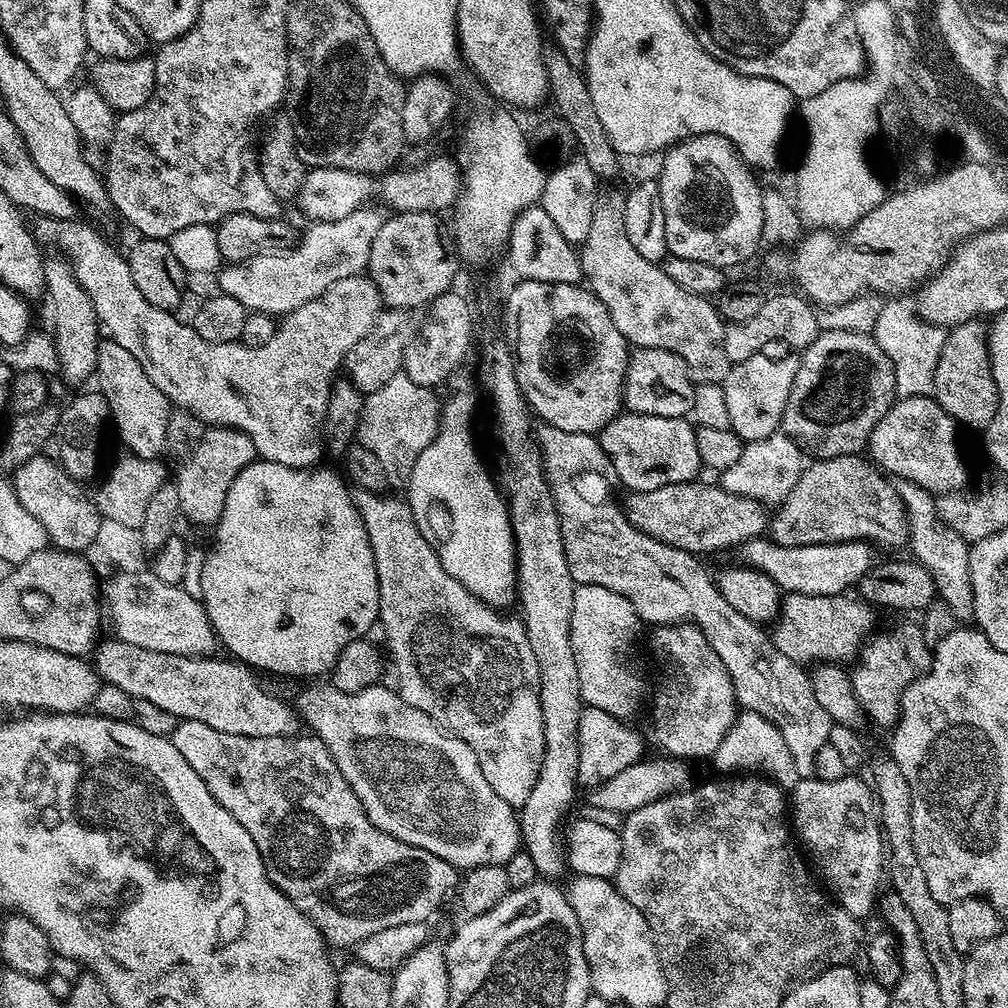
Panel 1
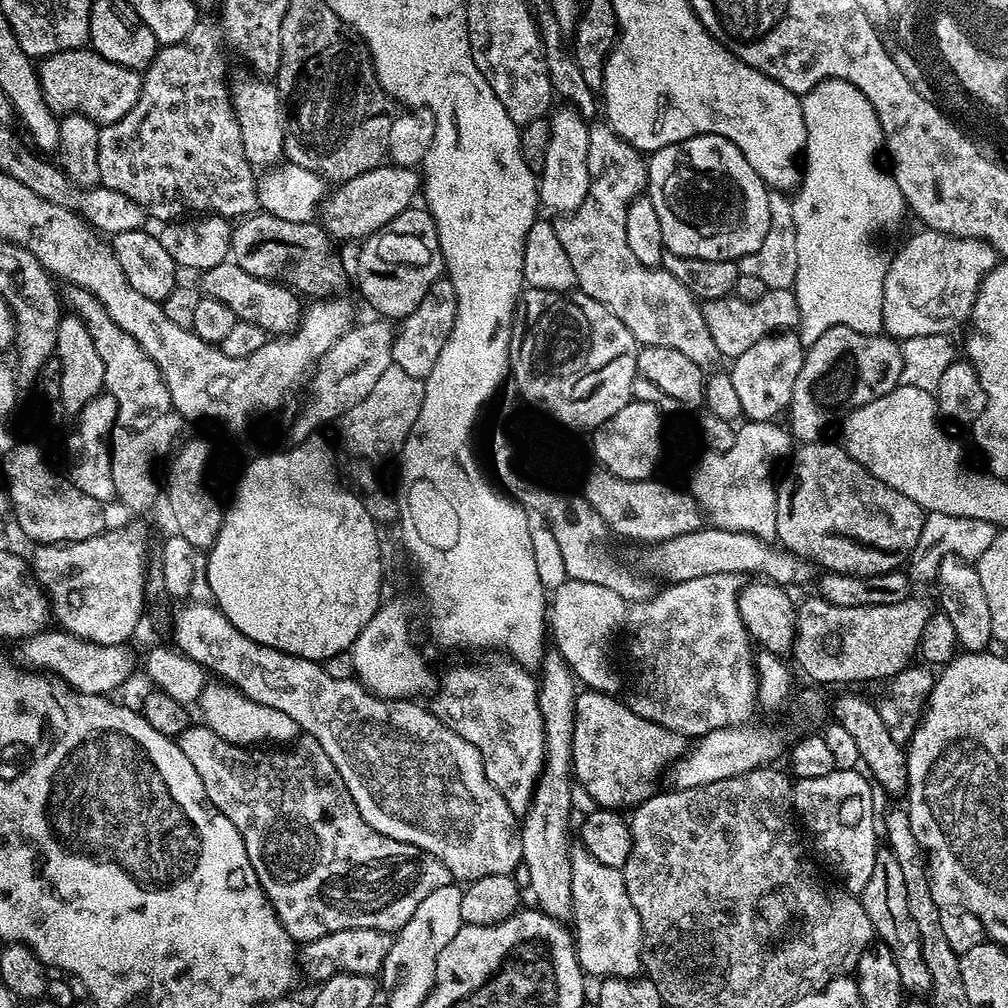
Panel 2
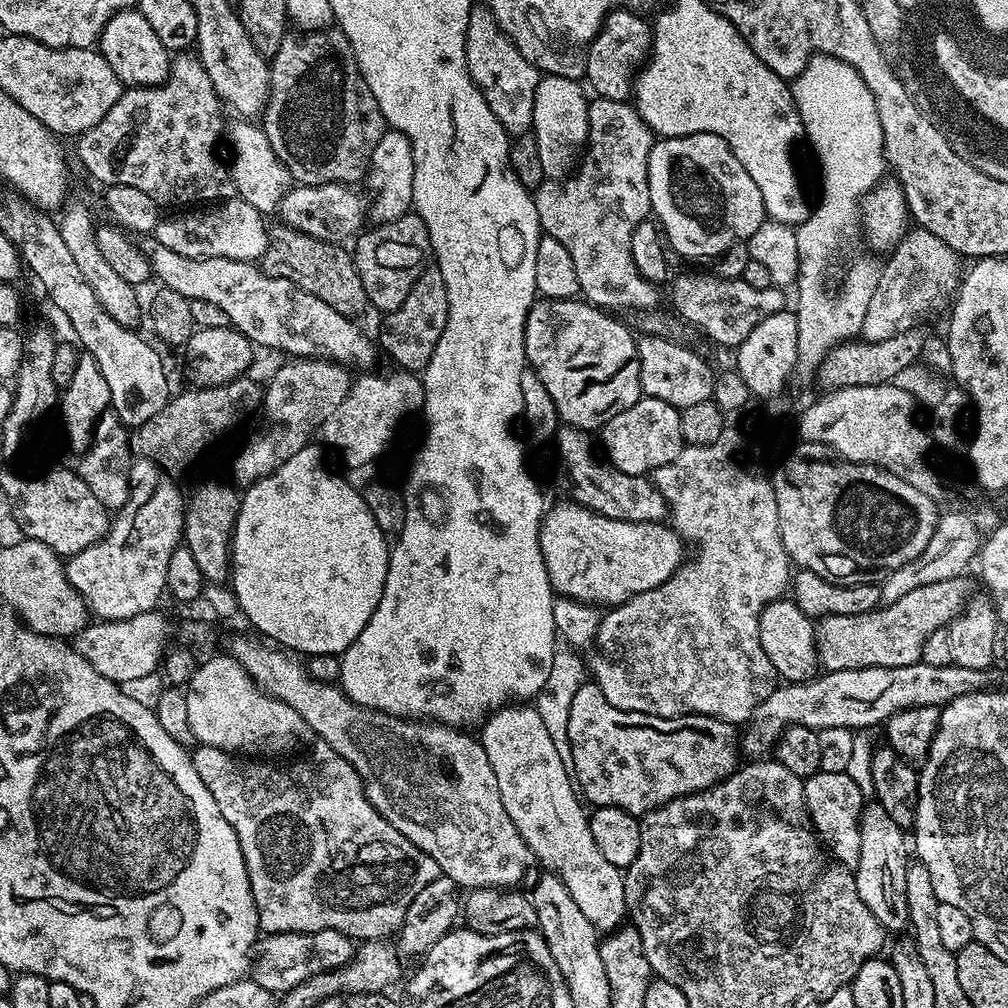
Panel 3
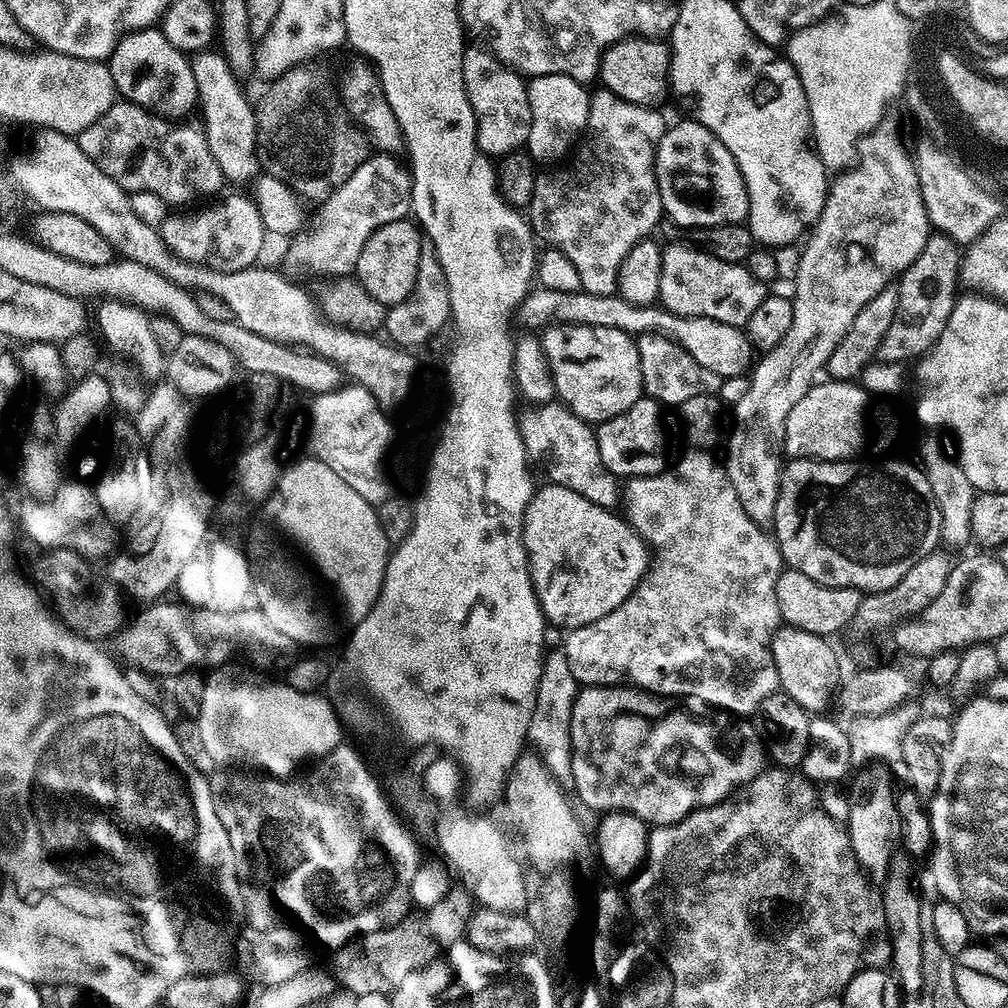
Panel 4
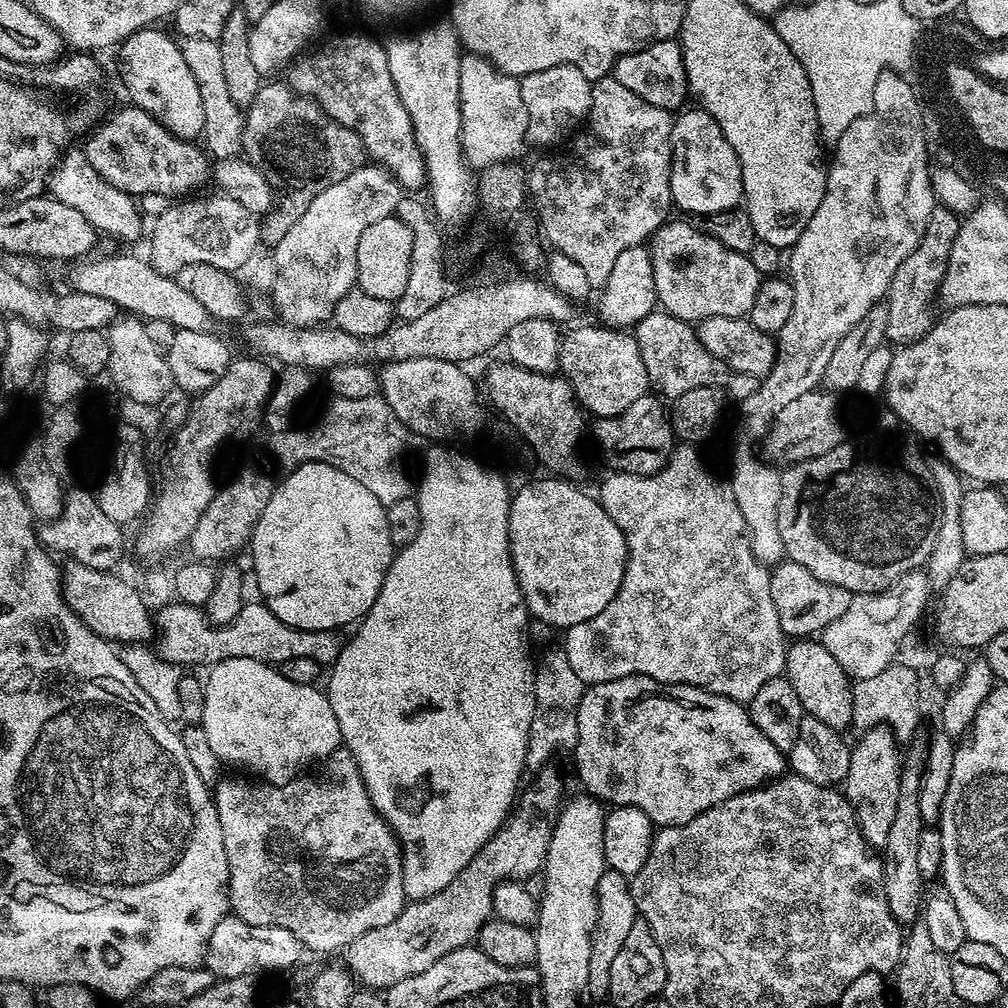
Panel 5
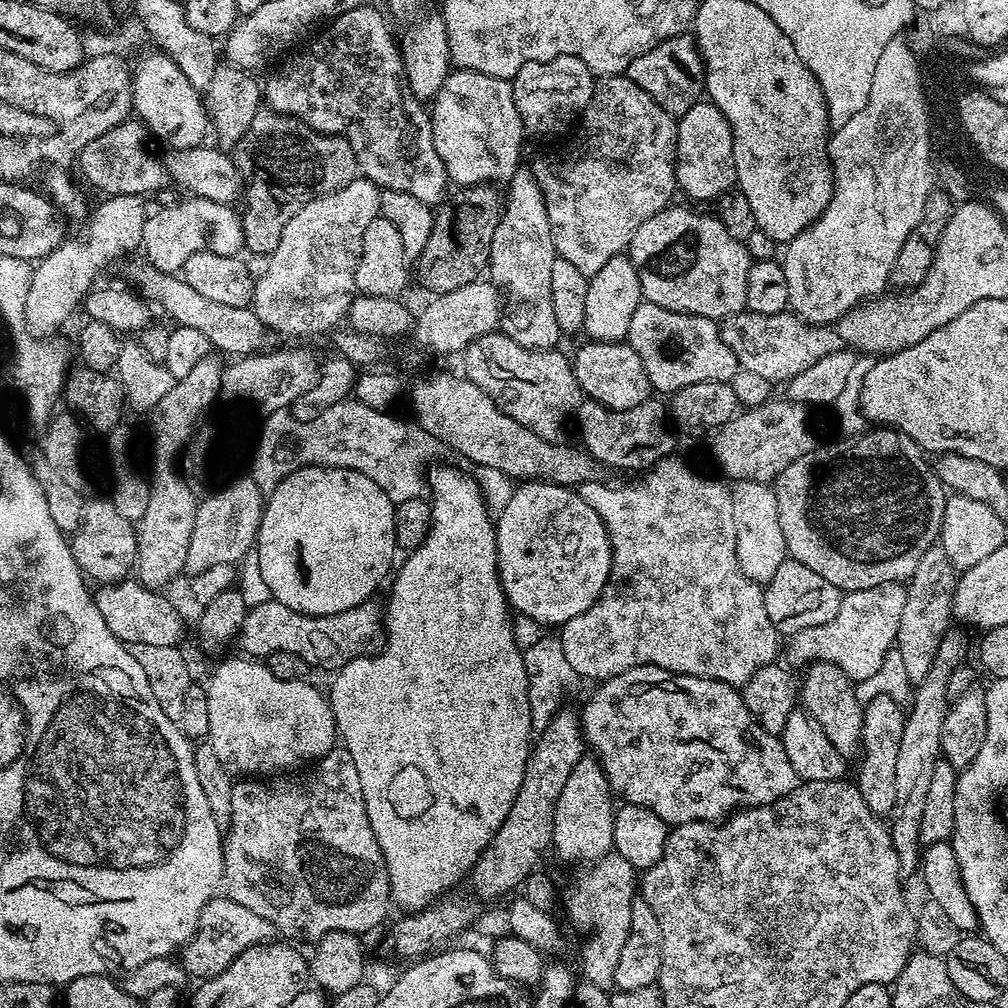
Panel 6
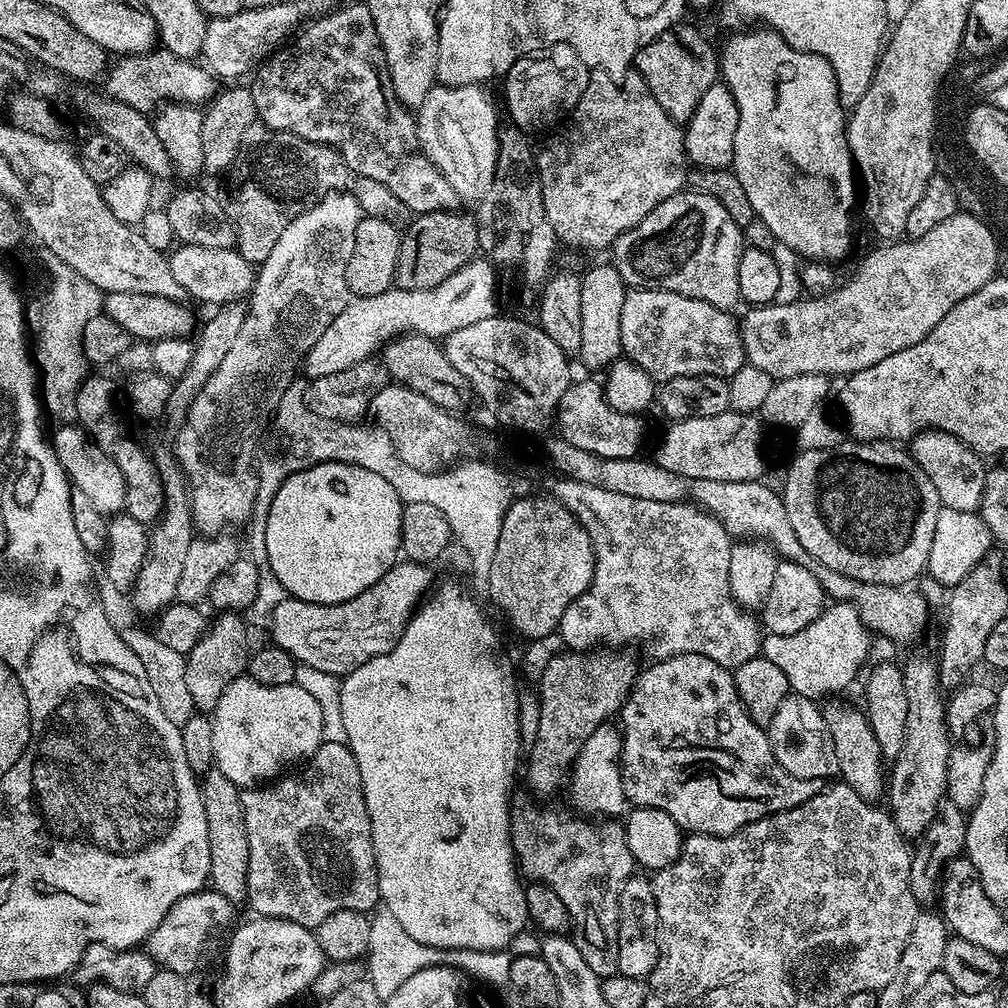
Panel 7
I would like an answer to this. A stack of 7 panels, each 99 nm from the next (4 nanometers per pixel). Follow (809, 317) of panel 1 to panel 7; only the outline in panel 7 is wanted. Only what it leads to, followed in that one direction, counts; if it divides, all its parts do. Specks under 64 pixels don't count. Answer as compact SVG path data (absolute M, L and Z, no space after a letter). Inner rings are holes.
M681 190L650 210L640 222L626 230L610 249L610 262L618 270L628 288L661 288L667 292L686 294L729 310L741 303L738 290L738 258L742 251L742 228L734 223L722 202L699 190Z

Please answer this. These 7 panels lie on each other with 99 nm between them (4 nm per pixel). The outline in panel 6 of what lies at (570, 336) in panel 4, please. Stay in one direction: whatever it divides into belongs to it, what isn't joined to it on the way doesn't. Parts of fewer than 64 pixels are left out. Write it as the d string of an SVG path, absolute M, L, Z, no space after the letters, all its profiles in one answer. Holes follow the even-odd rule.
M594 340L584 342L572 360L572 369L578 378L581 393L587 399L596 400L602 406L614 411L630 410L644 400L649 399L650 385L646 378L646 370L639 360L638 354L626 342L610 340Z

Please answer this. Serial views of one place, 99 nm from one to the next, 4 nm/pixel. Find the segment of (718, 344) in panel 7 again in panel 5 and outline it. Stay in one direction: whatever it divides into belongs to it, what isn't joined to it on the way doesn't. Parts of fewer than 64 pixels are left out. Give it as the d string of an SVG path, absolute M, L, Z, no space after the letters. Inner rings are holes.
M653 310L646 314L646 318L642 318L642 322L636 324L634 335L638 350L642 354L642 366L646 366L651 391L661 397L675 398L687 394L690 390L698 390L698 386L724 386L730 379L730 369L721 360L714 358L714 354L710 354L706 346L702 346L699 331L687 320L679 320L677 316L663 310Z

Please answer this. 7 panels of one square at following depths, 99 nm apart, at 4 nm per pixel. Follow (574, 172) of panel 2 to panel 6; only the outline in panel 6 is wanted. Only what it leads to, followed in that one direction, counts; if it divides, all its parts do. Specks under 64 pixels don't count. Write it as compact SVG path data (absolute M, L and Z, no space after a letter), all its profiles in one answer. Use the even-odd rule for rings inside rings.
M573 56L526 62L511 81L514 106L518 106L524 131L529 137L560 136L568 127L571 129L590 102L594 87L592 71Z

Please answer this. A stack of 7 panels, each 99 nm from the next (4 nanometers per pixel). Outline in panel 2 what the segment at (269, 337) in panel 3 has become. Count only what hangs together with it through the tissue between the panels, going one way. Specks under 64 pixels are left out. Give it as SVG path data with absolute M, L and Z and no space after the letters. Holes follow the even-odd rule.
M231 262L210 266L209 269L201 271L198 278L200 278L199 287L203 295L218 298L218 302L226 302L226 306L234 310L237 320L254 322L254 326L262 326L262 330L273 337L292 332L300 324L301 297L283 283L260 280L257 276L246 274L246 270L242 270Z

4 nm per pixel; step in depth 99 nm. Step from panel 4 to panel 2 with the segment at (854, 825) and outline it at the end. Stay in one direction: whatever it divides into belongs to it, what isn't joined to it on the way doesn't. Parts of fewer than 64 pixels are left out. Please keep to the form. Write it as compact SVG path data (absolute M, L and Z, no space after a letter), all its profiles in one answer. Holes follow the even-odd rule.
M884 846L877 851L870 882L866 884L866 890L859 893L858 899L866 910L866 918L870 918L875 939L885 944L890 954L894 954L894 963L898 966L898 978L902 978L905 993L916 998L923 997L923 992L924 995L931 993L932 978L926 966L926 958L922 958L922 938L918 938L918 922L910 918L906 882L902 878L898 858L894 858L891 848Z

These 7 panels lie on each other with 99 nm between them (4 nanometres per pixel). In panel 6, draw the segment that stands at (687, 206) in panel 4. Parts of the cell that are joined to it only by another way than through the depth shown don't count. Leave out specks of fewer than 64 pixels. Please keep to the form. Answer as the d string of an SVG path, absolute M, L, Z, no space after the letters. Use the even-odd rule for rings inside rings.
M701 102L690 106L686 114L679 117L676 126L676 182L681 193L685 192L692 200L709 200L715 202L737 187L736 167L734 166L734 138L730 122L711 102Z

